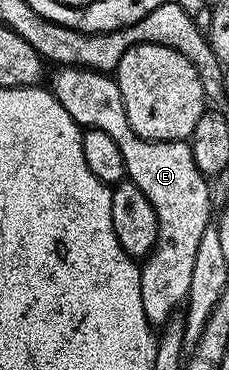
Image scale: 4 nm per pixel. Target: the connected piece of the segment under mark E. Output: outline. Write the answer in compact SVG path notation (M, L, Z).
M69 64L55 69L56 73L52 75L49 88L55 98L61 103L61 107L65 107L65 111L69 111L71 118L75 120L83 129L96 129L97 131L105 131L105 135L109 135L113 139L113 143L117 143L117 147L121 150L121 159L125 159L125 167L127 168L126 180L132 181L137 187L141 187L141 195L145 195L145 199L149 199L149 203L153 203L153 211L157 211L157 223L159 224L159 234L155 240L155 246L147 254L141 265L139 282L141 283L141 307L145 307L145 319L153 327L162 327L164 323L171 317L176 316L175 309L186 302L189 295L189 282L193 276L193 262L197 260L197 246L201 244L201 235L205 235L205 231L212 224L213 213L211 217L211 189L209 186L209 178L200 171L197 163L193 163L193 151L187 141L165 141L162 143L152 143L146 141L145 138L139 137L137 131L133 131L133 127L129 127L129 115L125 115L125 103L121 99L121 91L119 85L115 82L114 76L110 73L98 73L92 69L79 69L75 65Z

